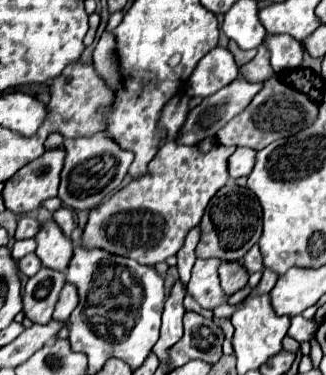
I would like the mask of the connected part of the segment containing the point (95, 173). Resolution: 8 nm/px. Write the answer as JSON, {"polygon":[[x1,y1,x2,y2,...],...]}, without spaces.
{"polygon":[[97,133,93,137,79,137,79,139,65,139,65,167,61,171,61,187,59,199,79,211,79,209,93,209,105,199,109,199,123,183,129,165,133,163,133,153,121,149,109,135]]}

